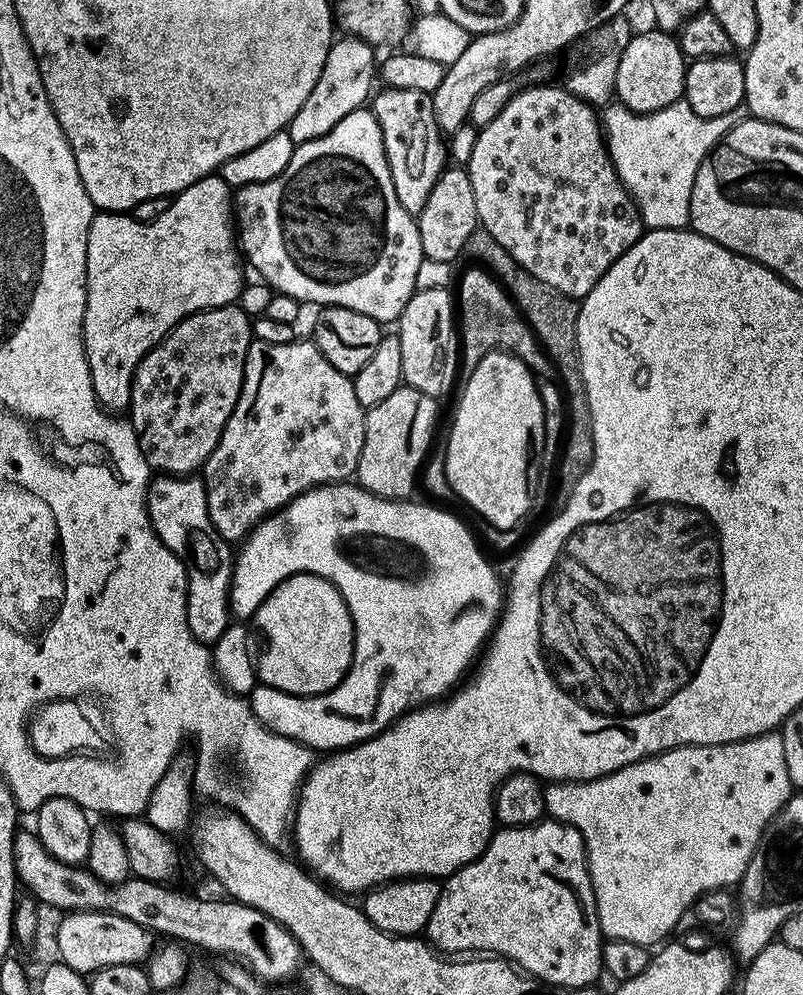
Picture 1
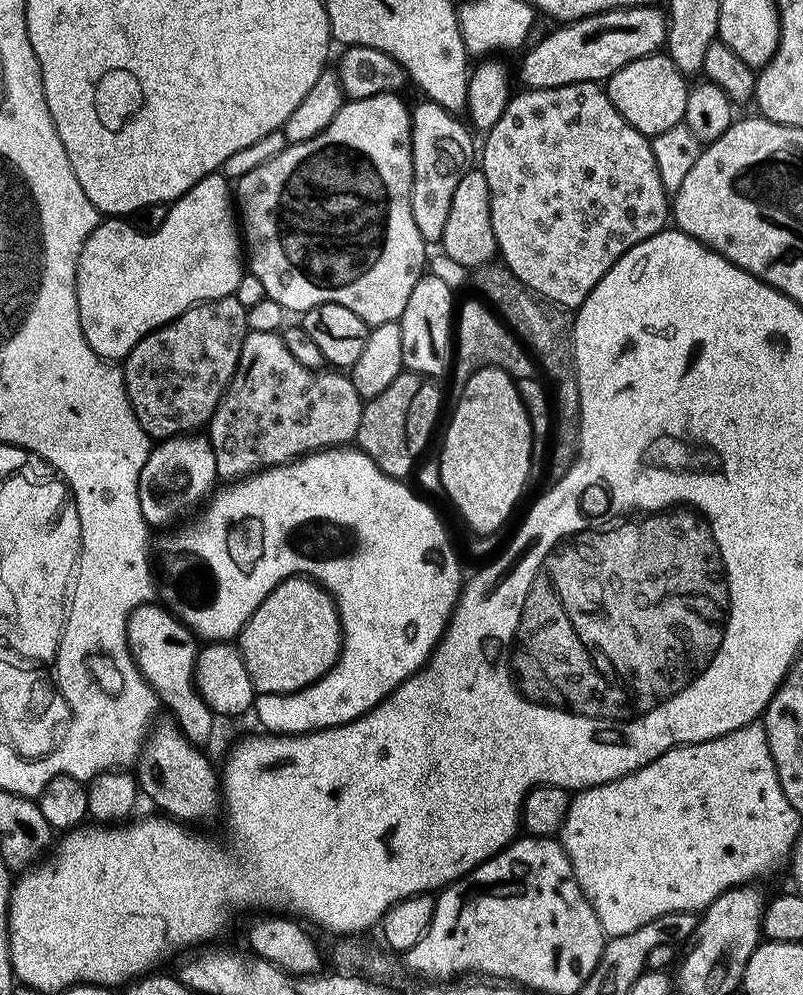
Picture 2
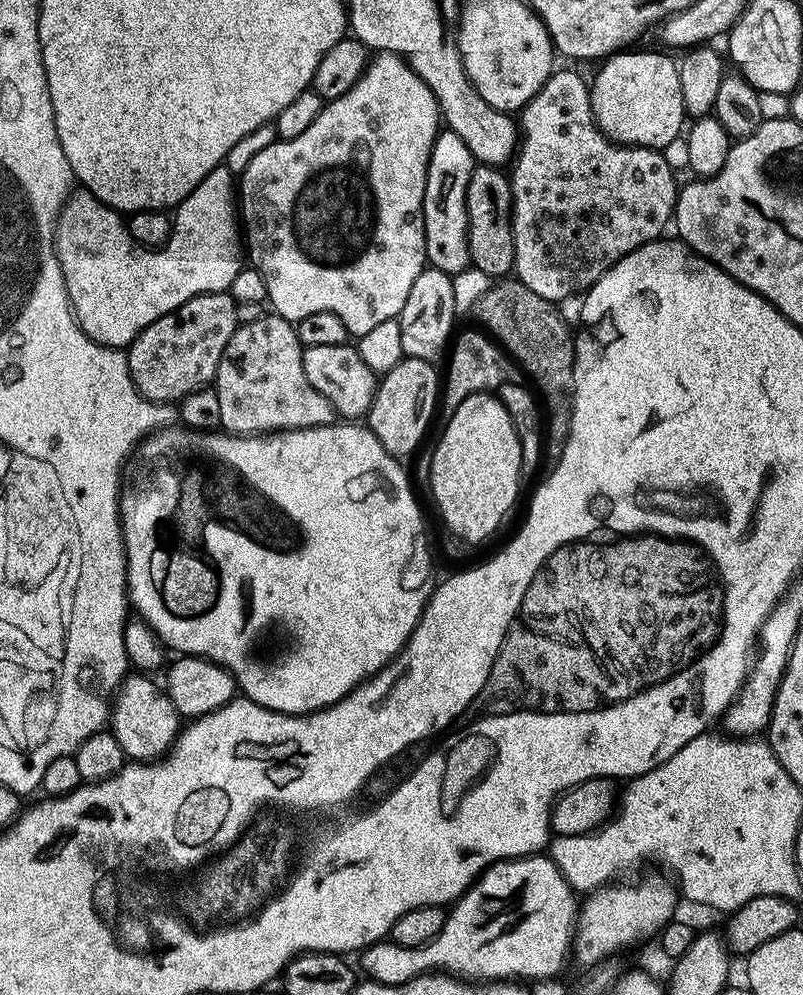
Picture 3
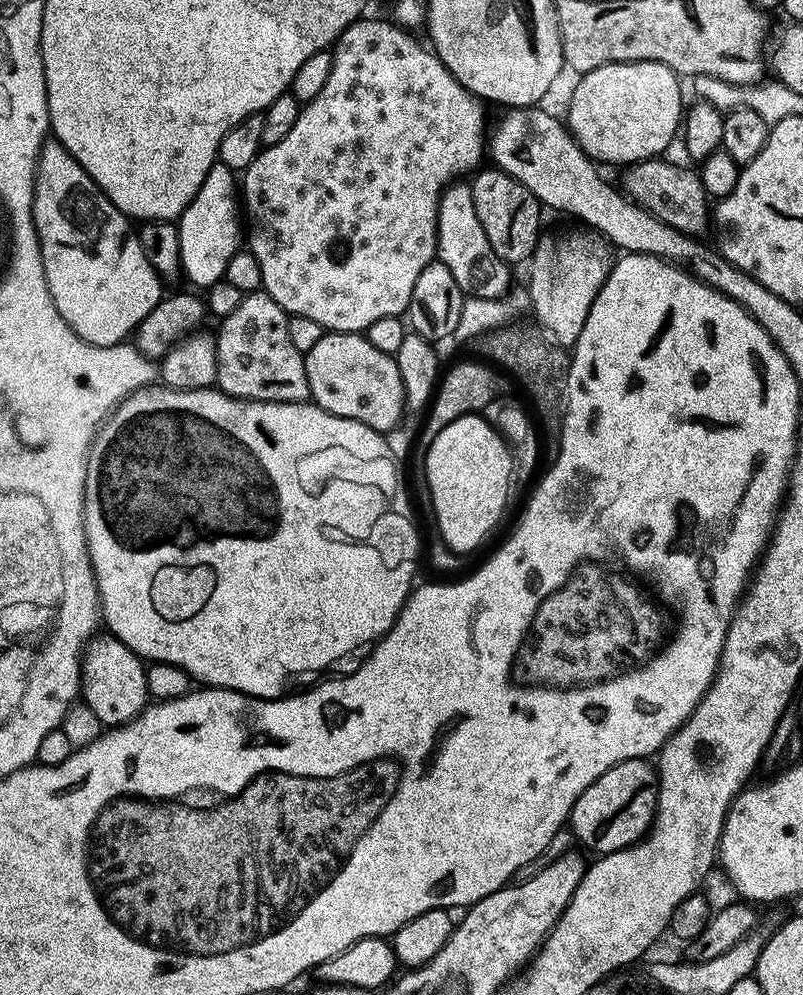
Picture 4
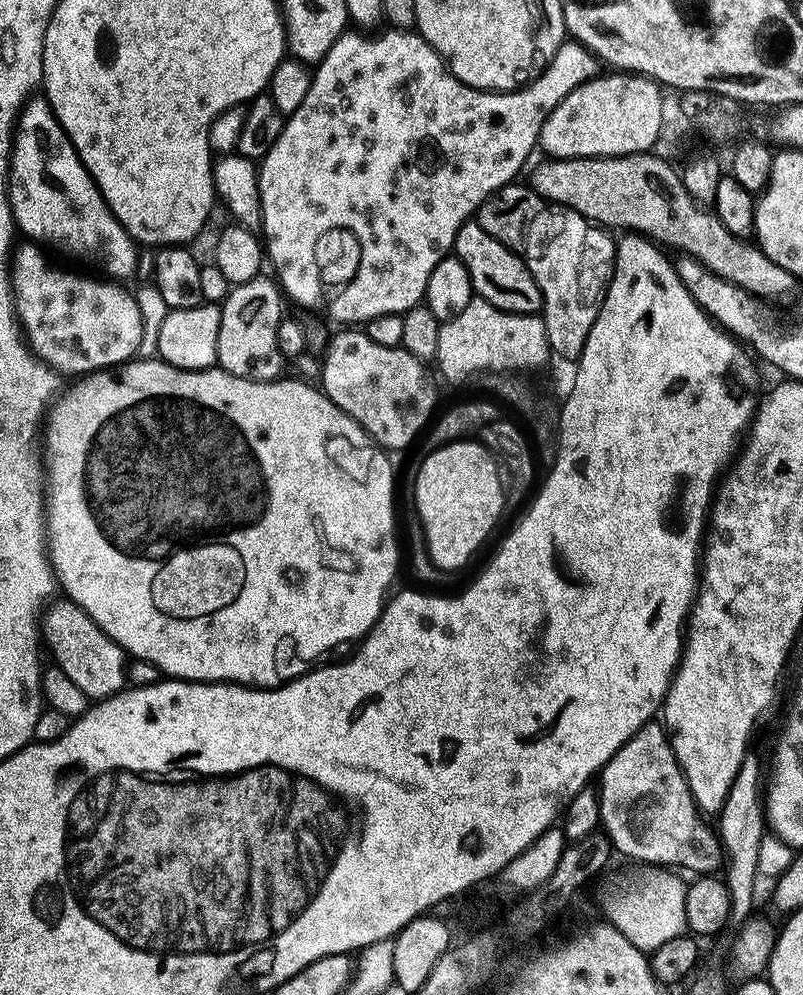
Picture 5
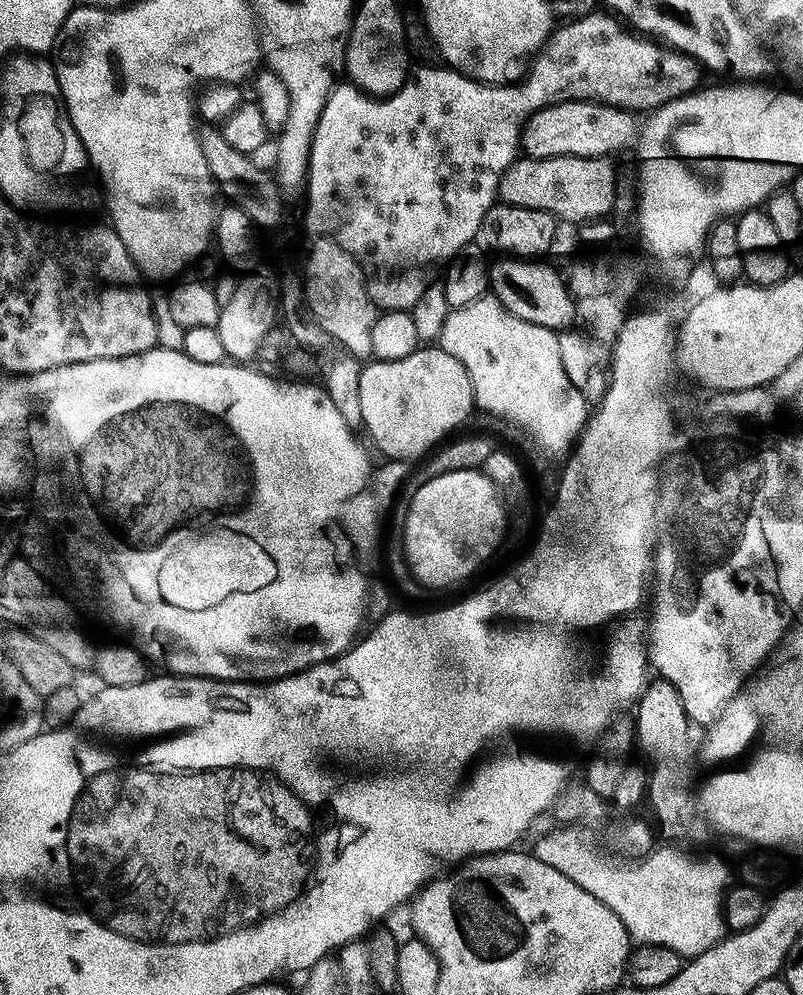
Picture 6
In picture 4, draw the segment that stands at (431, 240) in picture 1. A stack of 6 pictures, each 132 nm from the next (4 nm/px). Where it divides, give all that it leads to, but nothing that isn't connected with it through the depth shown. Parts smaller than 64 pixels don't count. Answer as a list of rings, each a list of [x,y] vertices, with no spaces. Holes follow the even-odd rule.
[[[495,166],[481,167],[471,177],[470,183],[478,222],[482,224],[482,230],[485,231],[486,239],[490,242],[494,254],[498,254],[498,258],[502,258],[509,266],[528,262],[542,235],[540,199],[530,194],[530,190],[522,186],[522,182],[518,182],[510,174],[501,172]]]

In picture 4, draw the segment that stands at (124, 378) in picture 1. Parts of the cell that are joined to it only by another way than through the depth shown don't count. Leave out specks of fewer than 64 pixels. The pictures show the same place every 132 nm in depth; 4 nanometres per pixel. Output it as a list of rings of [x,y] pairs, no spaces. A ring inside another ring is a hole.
[[[55,138],[45,139],[44,145],[40,148],[40,156],[36,159],[36,182],[32,185],[32,217],[36,233],[40,239],[40,253],[42,254],[46,282],[60,317],[68,323],[70,330],[79,340],[84,340],[93,348],[115,348],[116,345],[125,343],[135,333],[137,326],[146,318],[146,314],[150,314],[150,310],[154,310],[154,306],[158,306],[158,302],[165,295],[166,289],[163,288],[165,285],[162,283],[161,276],[154,270],[154,266],[150,266],[144,248],[140,244],[139,235],[134,231],[134,228],[132,232],[131,226],[133,227],[133,225],[130,223],[129,217],[112,205],[108,196],[90,178],[90,174],[86,174],[86,170],[82,170],[80,163]],[[219,162],[211,170],[200,187],[200,193],[178,217],[180,233],[180,267],[192,284],[201,284],[207,290],[212,284],[224,279],[224,271],[242,244],[242,208],[238,203],[238,176]]]

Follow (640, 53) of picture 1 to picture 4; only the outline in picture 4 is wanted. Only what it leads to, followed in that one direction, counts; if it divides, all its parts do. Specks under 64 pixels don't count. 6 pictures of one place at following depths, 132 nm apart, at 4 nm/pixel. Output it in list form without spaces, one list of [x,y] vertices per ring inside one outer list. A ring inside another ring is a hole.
[[[657,60],[603,64],[583,73],[568,100],[566,127],[593,161],[631,166],[664,154],[682,128],[681,77]]]

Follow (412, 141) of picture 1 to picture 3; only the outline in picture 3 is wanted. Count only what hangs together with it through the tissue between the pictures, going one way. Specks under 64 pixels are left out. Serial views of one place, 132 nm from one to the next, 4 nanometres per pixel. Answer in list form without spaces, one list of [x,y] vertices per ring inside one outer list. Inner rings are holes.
[[[441,130],[436,135],[426,170],[423,240],[426,242],[427,263],[449,274],[461,272],[470,264],[466,186],[470,182],[470,174],[476,169],[477,163],[478,161],[470,154],[466,142],[462,142],[458,134]]]

